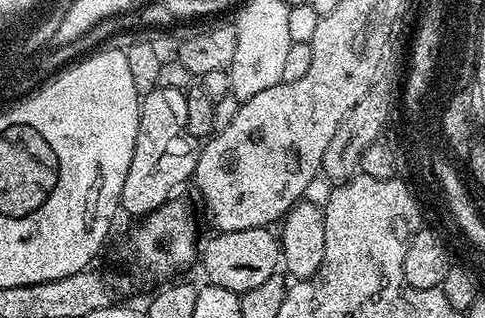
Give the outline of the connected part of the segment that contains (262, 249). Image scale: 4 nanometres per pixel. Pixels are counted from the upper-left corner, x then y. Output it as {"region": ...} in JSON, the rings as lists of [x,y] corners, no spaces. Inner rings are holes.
{"region":[[[253,228],[214,234],[207,244],[205,241],[200,252],[200,264],[202,260],[207,276],[205,279],[239,294],[252,290],[252,286],[260,286],[260,282],[275,275],[280,268],[280,240],[272,233],[270,228]]]}

